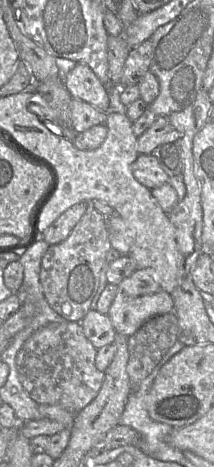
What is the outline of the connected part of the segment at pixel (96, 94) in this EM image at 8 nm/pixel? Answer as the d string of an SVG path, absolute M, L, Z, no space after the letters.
M77 63L64 78L64 84L73 99L85 101L102 112L109 111L108 88L86 64Z

